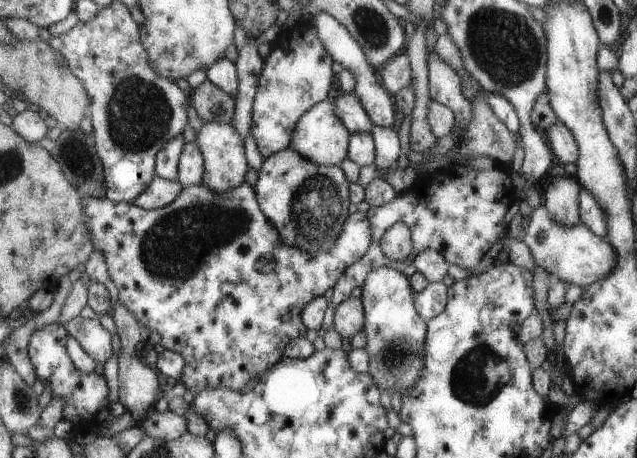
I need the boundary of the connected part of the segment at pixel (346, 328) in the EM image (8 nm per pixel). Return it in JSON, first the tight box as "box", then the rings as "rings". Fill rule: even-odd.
{"box":[331,296,364,341],"rings":[[[347,296],[334,309],[331,329],[345,341],[364,327],[364,310],[360,298]]]}

